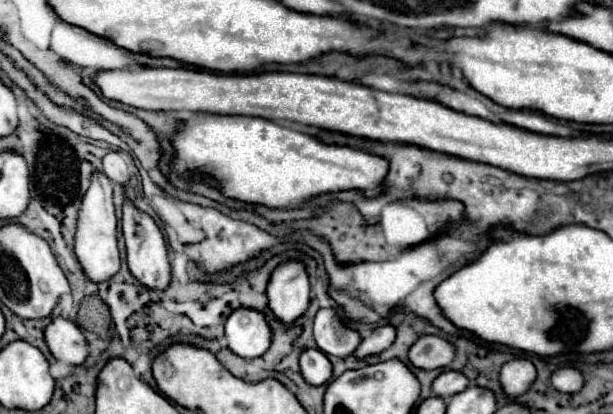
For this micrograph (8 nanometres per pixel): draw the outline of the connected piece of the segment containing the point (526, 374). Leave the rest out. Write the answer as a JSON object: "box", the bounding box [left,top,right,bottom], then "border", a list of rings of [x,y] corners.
{"box":[499,358,535,398],"border":[[[517,358],[501,368],[499,382],[509,398],[517,398],[529,390],[529,386],[535,382],[535,376],[535,366],[525,358]]]}

